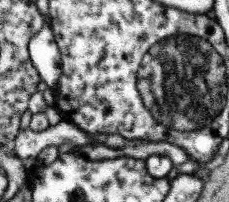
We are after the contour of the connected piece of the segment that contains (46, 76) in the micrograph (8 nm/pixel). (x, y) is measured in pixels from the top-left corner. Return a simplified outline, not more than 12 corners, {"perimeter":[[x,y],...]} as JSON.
{"perimeter":[[44,25],[28,42],[30,61],[48,88],[58,85],[61,53]]}

